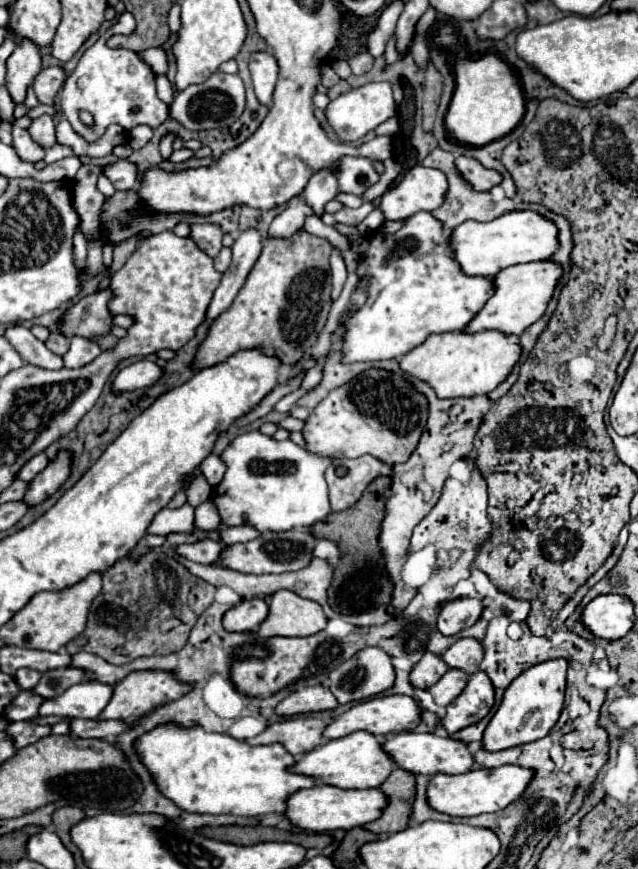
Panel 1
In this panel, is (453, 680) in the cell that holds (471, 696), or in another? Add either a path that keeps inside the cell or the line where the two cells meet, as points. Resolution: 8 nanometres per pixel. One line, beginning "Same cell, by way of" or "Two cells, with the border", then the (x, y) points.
Two cells, with the border (446, 707), (464, 691), (469, 676)

